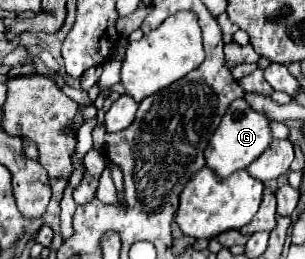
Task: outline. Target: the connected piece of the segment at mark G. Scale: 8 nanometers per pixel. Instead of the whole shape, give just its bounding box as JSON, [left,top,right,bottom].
[205,98,273,178]

